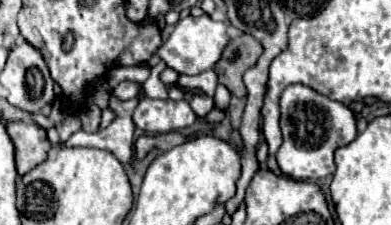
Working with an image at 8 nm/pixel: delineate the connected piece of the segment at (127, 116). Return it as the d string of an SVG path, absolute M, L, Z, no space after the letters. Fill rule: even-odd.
M141 91L137 97L119 103L119 99L111 97L109 99L109 109L113 109L117 113L115 121L103 129L103 131L95 131L95 133L87 133L87 131L77 131L73 133L63 145L65 147L95 147L95 149L109 149L113 155L117 155L117 159L121 163L127 163L133 157L133 121L131 121L131 113L137 107L137 103L145 97L145 91Z

